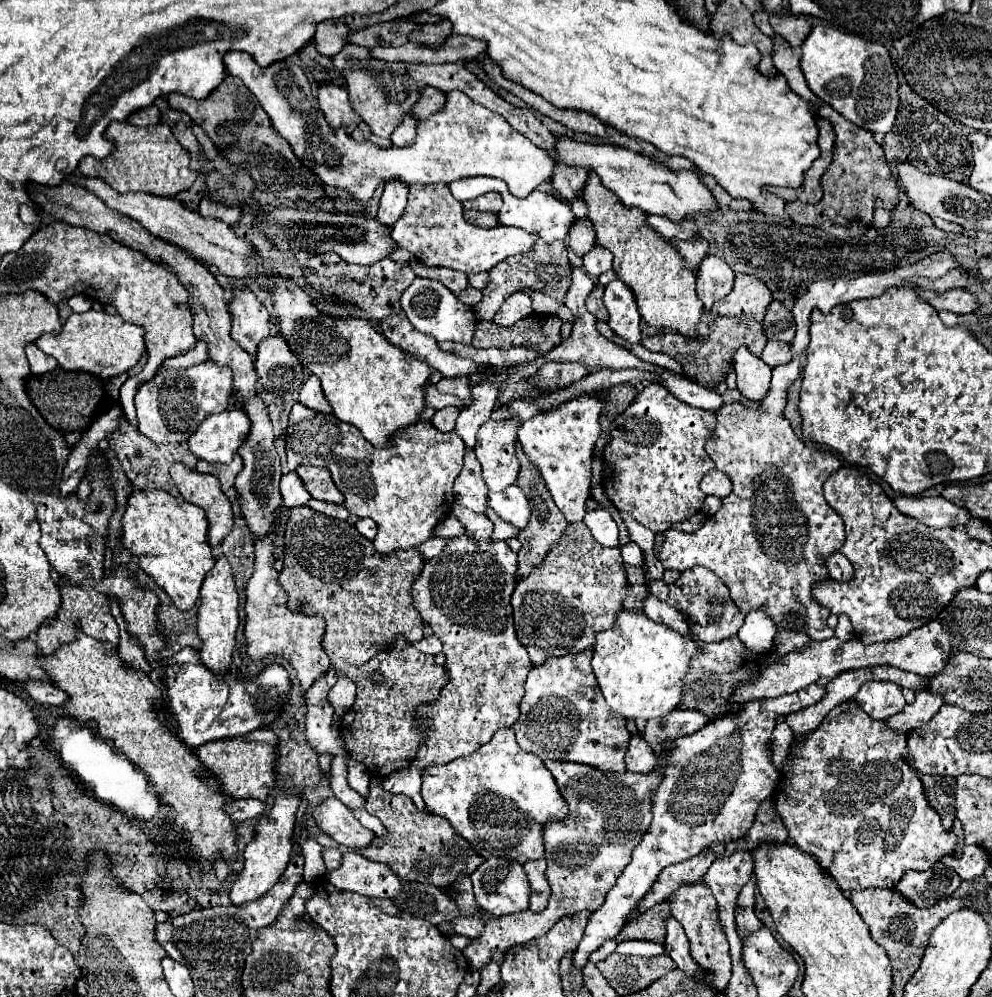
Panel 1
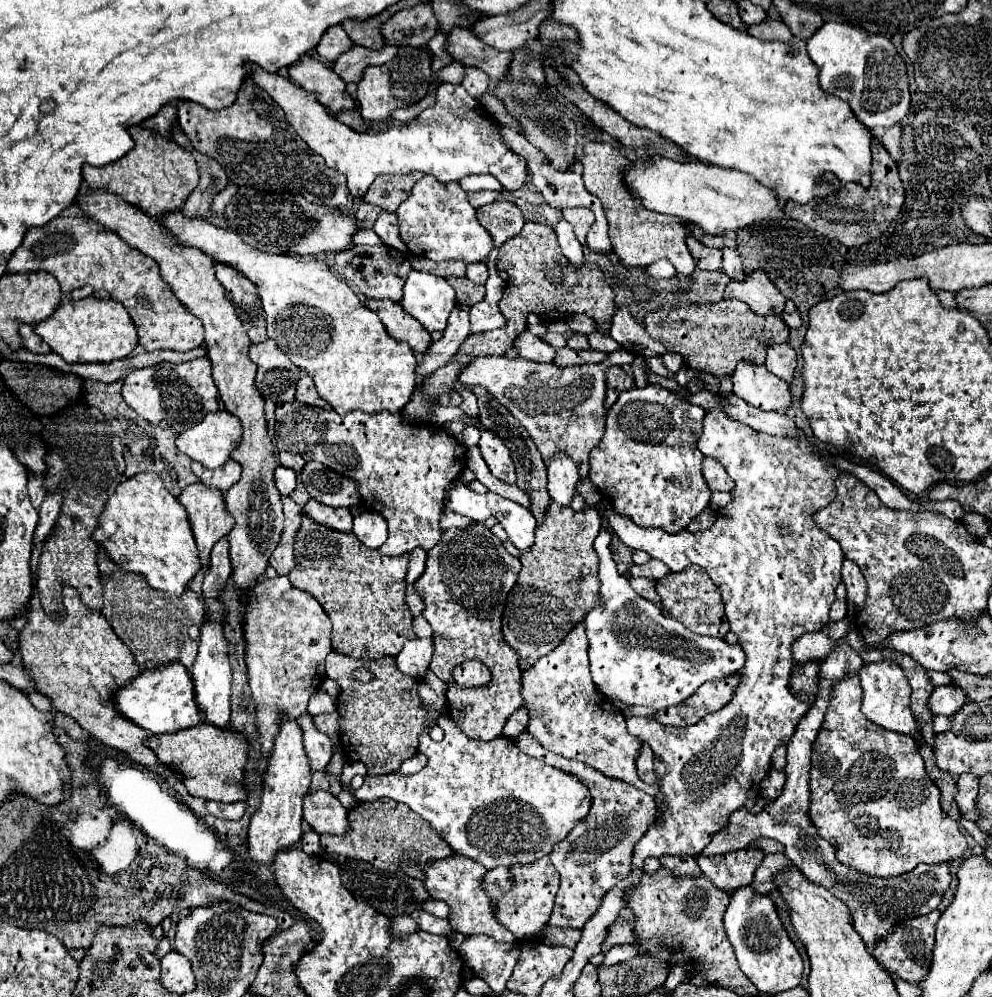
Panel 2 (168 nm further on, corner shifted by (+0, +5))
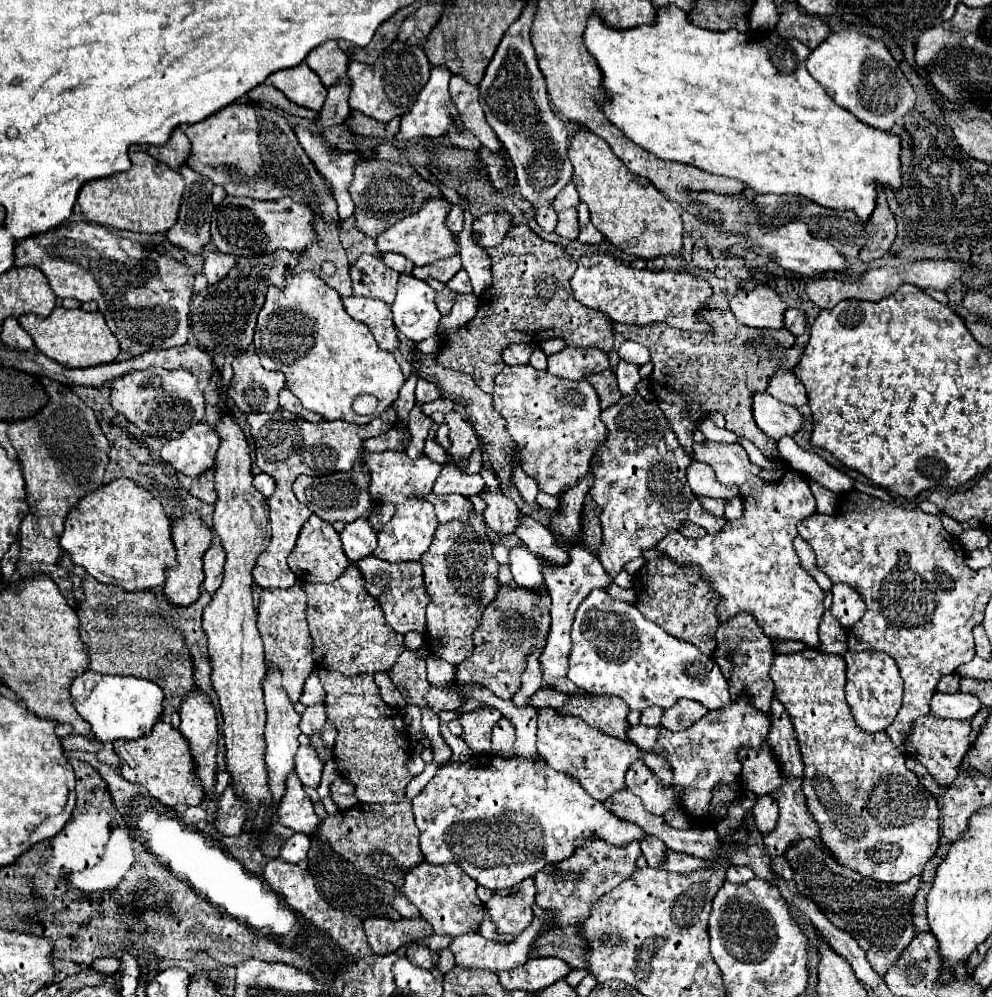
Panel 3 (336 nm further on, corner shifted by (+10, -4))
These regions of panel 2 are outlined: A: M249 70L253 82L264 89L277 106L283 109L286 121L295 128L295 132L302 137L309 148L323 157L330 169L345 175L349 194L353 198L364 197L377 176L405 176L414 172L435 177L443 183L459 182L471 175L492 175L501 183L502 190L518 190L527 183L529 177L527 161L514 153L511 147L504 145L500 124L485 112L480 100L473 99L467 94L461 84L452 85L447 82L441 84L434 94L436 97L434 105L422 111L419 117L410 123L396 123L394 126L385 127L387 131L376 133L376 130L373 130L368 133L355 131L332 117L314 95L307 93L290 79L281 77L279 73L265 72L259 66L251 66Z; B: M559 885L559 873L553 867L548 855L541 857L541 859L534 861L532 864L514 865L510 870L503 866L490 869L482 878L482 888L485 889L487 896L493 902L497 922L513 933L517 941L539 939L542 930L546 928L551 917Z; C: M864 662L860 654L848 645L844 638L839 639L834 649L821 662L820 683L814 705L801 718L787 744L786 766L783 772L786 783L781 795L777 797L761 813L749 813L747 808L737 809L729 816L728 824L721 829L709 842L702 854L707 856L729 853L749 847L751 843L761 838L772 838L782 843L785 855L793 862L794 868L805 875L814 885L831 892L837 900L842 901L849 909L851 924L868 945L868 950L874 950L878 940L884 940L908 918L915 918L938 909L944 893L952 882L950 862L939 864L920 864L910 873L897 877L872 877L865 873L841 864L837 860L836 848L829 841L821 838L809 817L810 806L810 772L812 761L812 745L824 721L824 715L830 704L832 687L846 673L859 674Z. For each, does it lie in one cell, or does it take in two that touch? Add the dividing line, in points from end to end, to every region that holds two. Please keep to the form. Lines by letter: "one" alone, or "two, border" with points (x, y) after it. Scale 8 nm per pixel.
A: one
B: two, border (510, 870), (509, 880), (511, 886), (507, 892), (493, 902)
C: one

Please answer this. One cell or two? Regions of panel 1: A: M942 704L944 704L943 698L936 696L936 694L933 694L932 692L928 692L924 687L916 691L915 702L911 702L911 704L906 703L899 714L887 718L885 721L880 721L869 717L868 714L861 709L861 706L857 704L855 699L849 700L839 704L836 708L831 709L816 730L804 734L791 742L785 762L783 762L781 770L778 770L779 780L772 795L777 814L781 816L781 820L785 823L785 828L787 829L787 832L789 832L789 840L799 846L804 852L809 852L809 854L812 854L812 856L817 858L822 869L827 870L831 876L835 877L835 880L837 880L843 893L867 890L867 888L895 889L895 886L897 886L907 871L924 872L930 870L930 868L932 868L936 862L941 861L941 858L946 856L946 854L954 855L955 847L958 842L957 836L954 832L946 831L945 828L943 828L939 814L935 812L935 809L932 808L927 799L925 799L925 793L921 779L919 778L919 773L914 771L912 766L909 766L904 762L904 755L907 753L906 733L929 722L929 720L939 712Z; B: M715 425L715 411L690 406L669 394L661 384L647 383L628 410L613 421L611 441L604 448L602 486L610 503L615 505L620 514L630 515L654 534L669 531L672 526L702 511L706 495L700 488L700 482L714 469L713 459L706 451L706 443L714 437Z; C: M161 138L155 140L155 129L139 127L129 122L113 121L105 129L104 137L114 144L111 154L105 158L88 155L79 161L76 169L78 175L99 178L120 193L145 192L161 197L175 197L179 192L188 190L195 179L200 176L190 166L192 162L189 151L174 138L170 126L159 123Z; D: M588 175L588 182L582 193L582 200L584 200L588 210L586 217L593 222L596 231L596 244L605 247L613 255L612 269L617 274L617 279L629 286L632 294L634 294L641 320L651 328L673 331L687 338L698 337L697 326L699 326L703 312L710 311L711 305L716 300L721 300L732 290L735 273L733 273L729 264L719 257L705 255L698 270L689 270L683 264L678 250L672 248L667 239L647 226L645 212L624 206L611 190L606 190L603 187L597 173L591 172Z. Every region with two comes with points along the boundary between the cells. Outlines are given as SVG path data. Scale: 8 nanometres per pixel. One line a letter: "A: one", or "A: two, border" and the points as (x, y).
A: two, border (884, 721), (890, 729), (905, 734)
B: one
C: one
D: two, border (694, 271), (696, 296), (706, 309)

